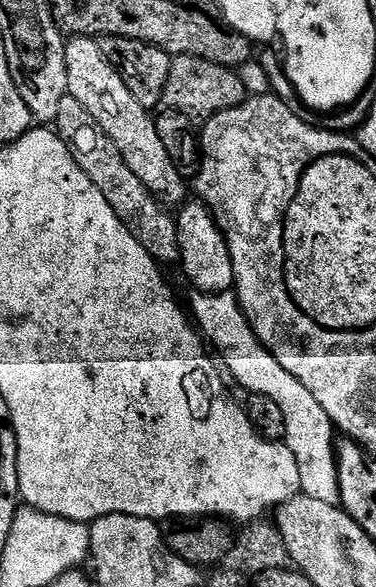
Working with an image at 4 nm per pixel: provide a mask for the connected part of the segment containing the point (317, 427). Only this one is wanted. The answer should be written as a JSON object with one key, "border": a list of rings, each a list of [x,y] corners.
{"border":[[[195,291],[195,292],[192,292],[190,295],[192,296],[191,297],[191,305],[189,304],[190,316],[193,318],[194,324],[196,326],[198,326],[198,328],[201,330],[202,336],[204,338],[206,338],[206,340],[208,342],[210,342],[210,344],[212,341],[212,343],[215,344],[216,351],[219,352],[221,356],[223,356],[224,362],[222,361],[222,364],[225,366],[225,369],[226,369],[225,364],[227,364],[228,370],[226,369],[226,372],[229,374],[229,377],[230,377],[229,372],[231,372],[232,379],[235,380],[236,383],[239,384],[241,388],[247,389],[246,392],[248,394],[256,393],[257,395],[265,395],[265,399],[273,399],[273,403],[277,403],[277,407],[281,407],[281,415],[285,415],[285,444],[287,444],[287,446],[289,447],[289,451],[293,451],[293,459],[295,460],[295,469],[297,471],[301,471],[301,493],[302,493],[302,496],[308,497],[309,499],[318,499],[320,501],[320,503],[329,503],[330,505],[339,505],[339,484],[337,483],[337,467],[335,466],[335,446],[336,446],[336,441],[337,441],[337,430],[336,430],[335,426],[331,424],[331,420],[329,419],[329,415],[325,415],[325,407],[321,407],[321,403],[317,403],[317,399],[313,399],[313,394],[311,394],[311,392],[307,388],[305,388],[305,386],[303,384],[301,384],[301,379],[293,379],[293,375],[289,375],[289,371],[285,371],[285,367],[281,367],[281,363],[277,363],[277,359],[273,359],[273,355],[268,351],[268,349],[266,349],[266,347],[264,347],[264,345],[261,344],[260,341],[257,340],[257,338],[255,338],[255,333],[251,330],[250,323],[248,323],[247,320],[245,319],[245,315],[243,314],[243,308],[241,308],[239,306],[239,299],[238,299],[238,297],[235,296],[234,292],[200,293],[198,291]]]}

